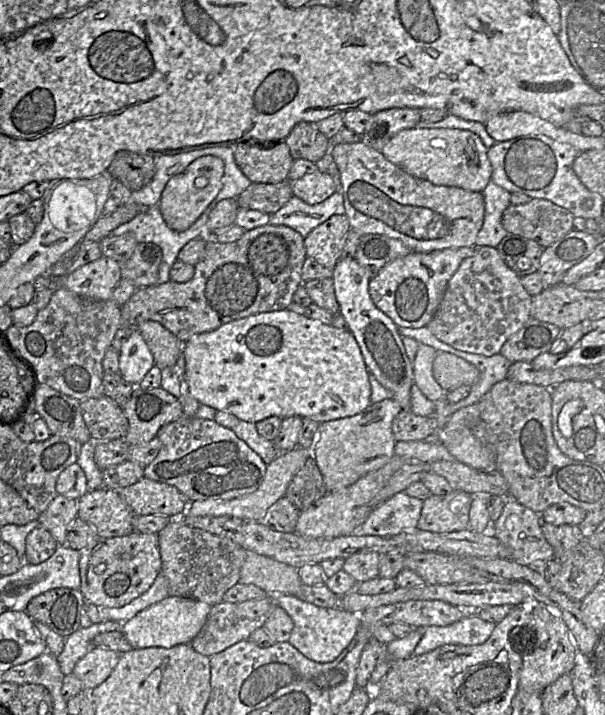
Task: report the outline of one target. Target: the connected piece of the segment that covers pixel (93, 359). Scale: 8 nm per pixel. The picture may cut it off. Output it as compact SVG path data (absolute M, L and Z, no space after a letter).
M56 287L54 288L54 292L51 296L51 299L48 305L39 310L35 320L28 326L17 326L12 324L7 331L7 335L11 341L11 343L24 355L26 356L34 365L37 374L38 380L40 384L45 384L67 396L70 396L78 401L86 400L89 398L98 398L103 396L103 368L102 368L102 359L108 348L111 347L112 340L117 332L117 330L122 326L121 312L120 307L117 305L112 299L101 301L101 300L93 300L90 298L82 297L67 288L64 287Z

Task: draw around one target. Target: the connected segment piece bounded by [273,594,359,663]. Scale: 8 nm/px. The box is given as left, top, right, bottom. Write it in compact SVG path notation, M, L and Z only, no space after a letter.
M289 594L273 595L275 605L283 608L292 618L294 627L288 642L308 659L318 663L334 661L355 637L359 614L341 608L323 608Z

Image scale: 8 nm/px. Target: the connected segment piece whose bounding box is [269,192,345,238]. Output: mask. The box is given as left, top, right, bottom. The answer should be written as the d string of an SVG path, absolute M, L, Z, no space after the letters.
M335 192L316 205L307 204L297 196L292 195L282 208L270 214L269 223L288 226L305 238L315 227L331 216L344 214L344 200L341 192Z

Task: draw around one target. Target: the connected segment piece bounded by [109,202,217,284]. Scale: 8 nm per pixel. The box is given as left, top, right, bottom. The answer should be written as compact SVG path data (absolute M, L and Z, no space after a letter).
M211 202L195 223L185 231L174 231L165 223L159 206L146 207L129 222L115 228L109 236L132 232L138 243L155 243L162 249L158 284L170 280L170 270L181 248L195 238L208 238L206 222L217 203Z

